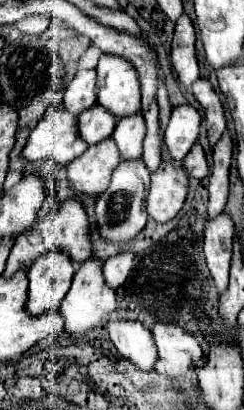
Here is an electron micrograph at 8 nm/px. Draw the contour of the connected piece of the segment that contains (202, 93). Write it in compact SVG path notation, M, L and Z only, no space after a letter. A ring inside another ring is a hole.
M207 79L195 81L193 95L195 95L195 99L199 101L199 105L203 109L203 117L205 117L205 123L207 123L209 145L215 147L215 143L221 139L221 135L223 135L223 131L227 127L223 105L221 105L217 93L213 91L213 87L211 87L211 83Z

